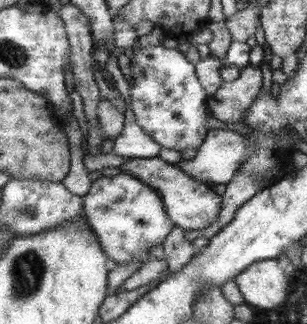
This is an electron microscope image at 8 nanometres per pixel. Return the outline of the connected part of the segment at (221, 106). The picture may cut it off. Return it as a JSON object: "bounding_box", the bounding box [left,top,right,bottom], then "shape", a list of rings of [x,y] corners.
{"bounding_box":[209,62,263,124],"shape":[[[252,62],[240,69],[239,77],[224,81],[219,90],[209,97],[209,115],[224,123],[239,124],[247,108],[253,106],[255,95],[263,90],[263,70]]]}

